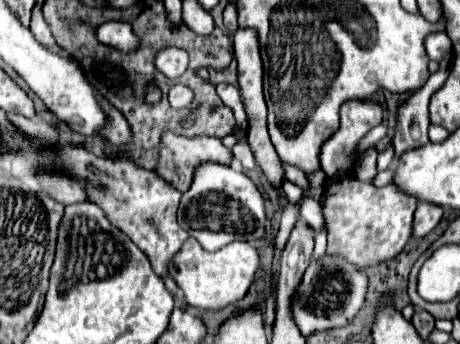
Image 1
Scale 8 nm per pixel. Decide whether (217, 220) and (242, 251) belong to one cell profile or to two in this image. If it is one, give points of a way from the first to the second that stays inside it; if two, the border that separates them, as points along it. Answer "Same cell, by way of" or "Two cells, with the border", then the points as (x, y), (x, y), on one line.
Two cells, with the border (189, 237), (196, 239), (202, 245), (202, 248), (205, 248), (208, 252), (217, 252), (235, 241), (246, 241), (256, 245)

